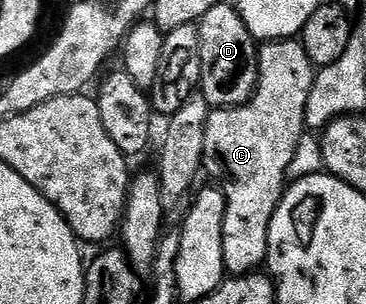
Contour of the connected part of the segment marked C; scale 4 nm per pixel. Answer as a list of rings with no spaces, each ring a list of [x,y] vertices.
[[[278,38],[264,43],[257,51],[257,87],[255,92],[249,97],[248,102],[242,106],[227,106],[224,108],[213,108],[209,111],[207,120],[207,136],[203,140],[205,149],[205,161],[203,163],[204,173],[210,174],[212,181],[225,193],[225,215],[223,216],[223,264],[230,275],[251,274],[260,271],[266,265],[269,257],[269,225],[271,216],[275,216],[275,208],[279,208],[281,198],[287,189],[287,179],[289,178],[289,165],[291,159],[297,154],[299,140],[306,137],[307,127],[305,125],[305,113],[307,112],[307,96],[311,96],[311,88],[315,77],[315,67],[313,61],[307,56],[307,52],[302,48],[300,41],[292,38]]]

